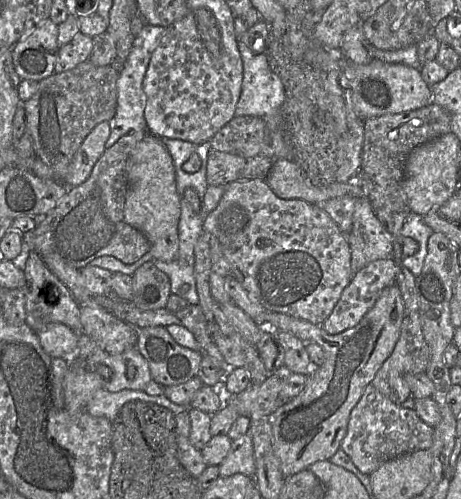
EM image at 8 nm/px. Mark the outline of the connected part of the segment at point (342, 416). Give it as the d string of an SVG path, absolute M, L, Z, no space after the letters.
M397 284L389 286L381 292L372 309L358 325L340 334L331 335L325 331L322 325L315 325L285 314L268 313L266 315L266 325L259 326L270 328L273 331L290 332L304 343L315 342L322 347L325 354L323 364L311 370L303 390L293 399L284 402L271 417L273 449L284 477L307 470L315 462L330 460L340 448L347 432L351 411L359 402L367 385L373 381L378 370L393 352L405 315L403 298Z

